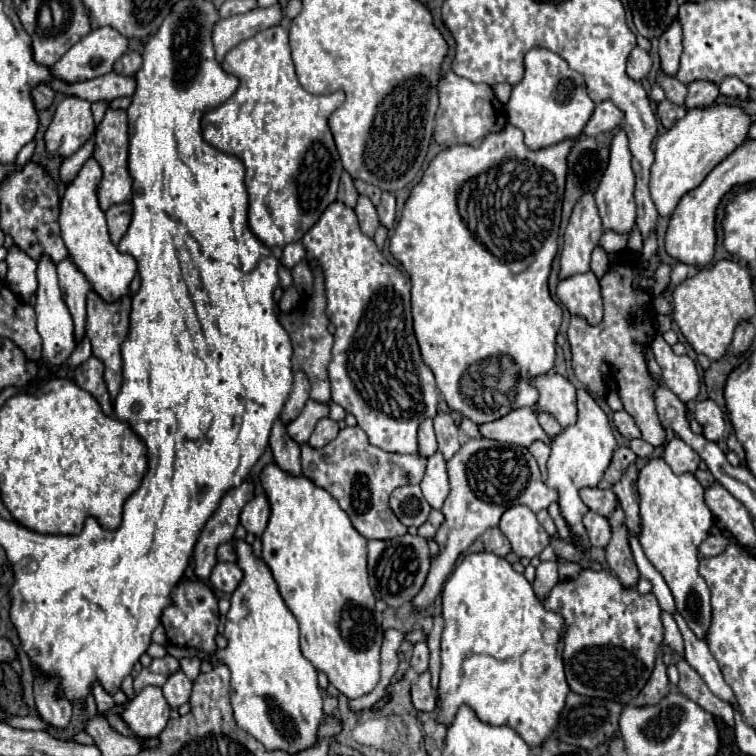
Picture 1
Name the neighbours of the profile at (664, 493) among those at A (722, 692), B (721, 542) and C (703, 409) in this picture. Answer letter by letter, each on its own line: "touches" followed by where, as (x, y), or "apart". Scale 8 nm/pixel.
A: touches (689, 627)
B: touches (702, 543)
C: apart

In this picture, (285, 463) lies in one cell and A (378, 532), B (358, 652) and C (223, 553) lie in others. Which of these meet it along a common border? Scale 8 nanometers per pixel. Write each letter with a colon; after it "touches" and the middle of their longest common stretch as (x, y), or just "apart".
A: touches (300, 461)
B: touches (286, 471)
C: apart

